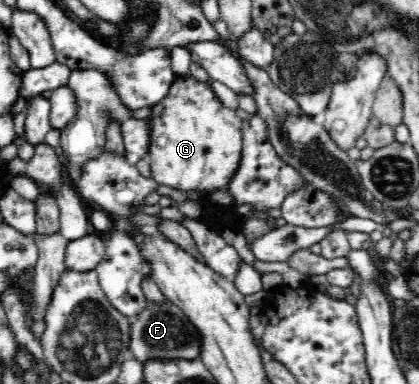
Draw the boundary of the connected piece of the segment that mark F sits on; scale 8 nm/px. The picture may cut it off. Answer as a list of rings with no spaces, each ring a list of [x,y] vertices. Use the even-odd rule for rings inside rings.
[[[146,301],[146,309],[131,319],[130,347],[132,356],[144,363],[149,359],[158,360],[196,360],[201,352],[200,332],[192,322],[183,314],[182,309],[169,301],[155,303]]]

